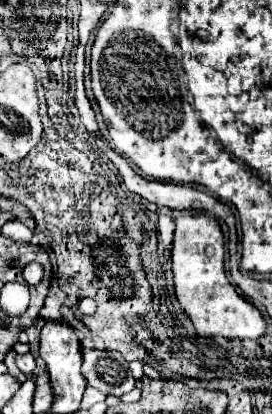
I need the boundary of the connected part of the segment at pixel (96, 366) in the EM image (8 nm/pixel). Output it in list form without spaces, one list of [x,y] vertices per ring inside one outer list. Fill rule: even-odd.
[[[83,350],[81,374],[91,388],[97,388],[105,396],[121,396],[135,388],[135,378],[129,364],[119,352]]]

